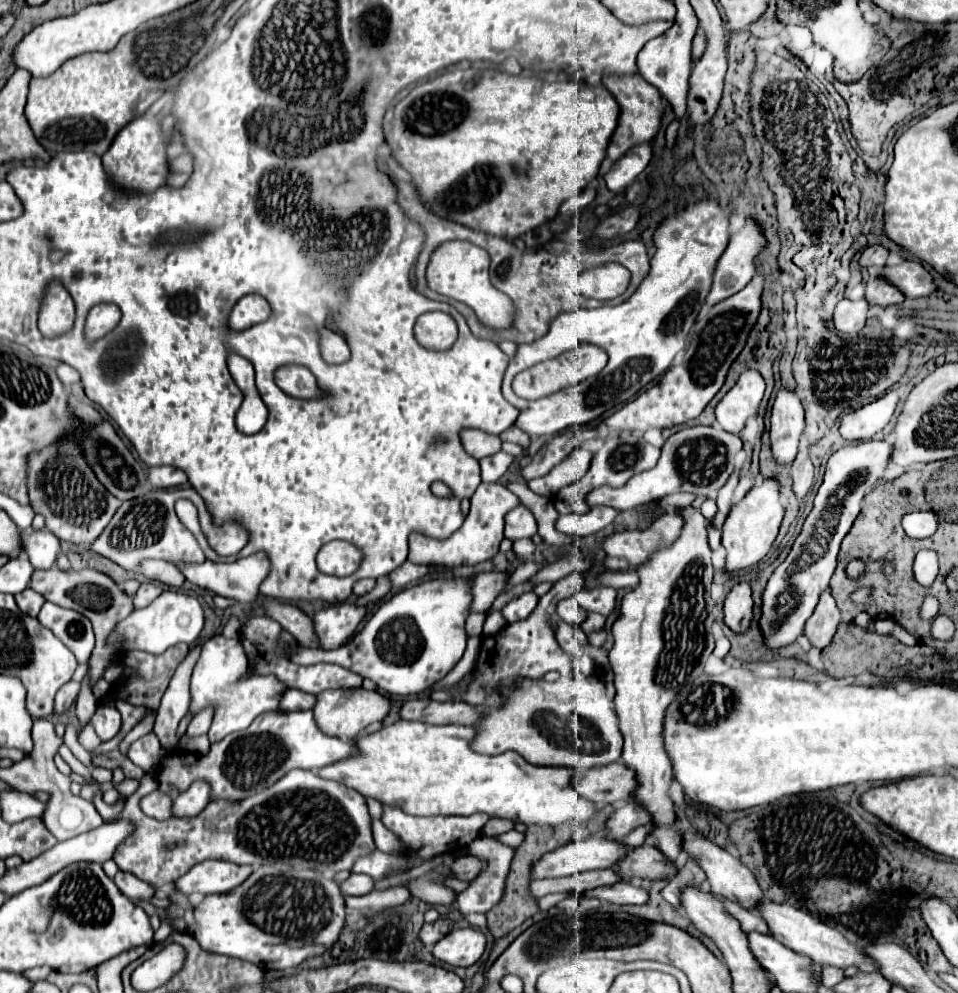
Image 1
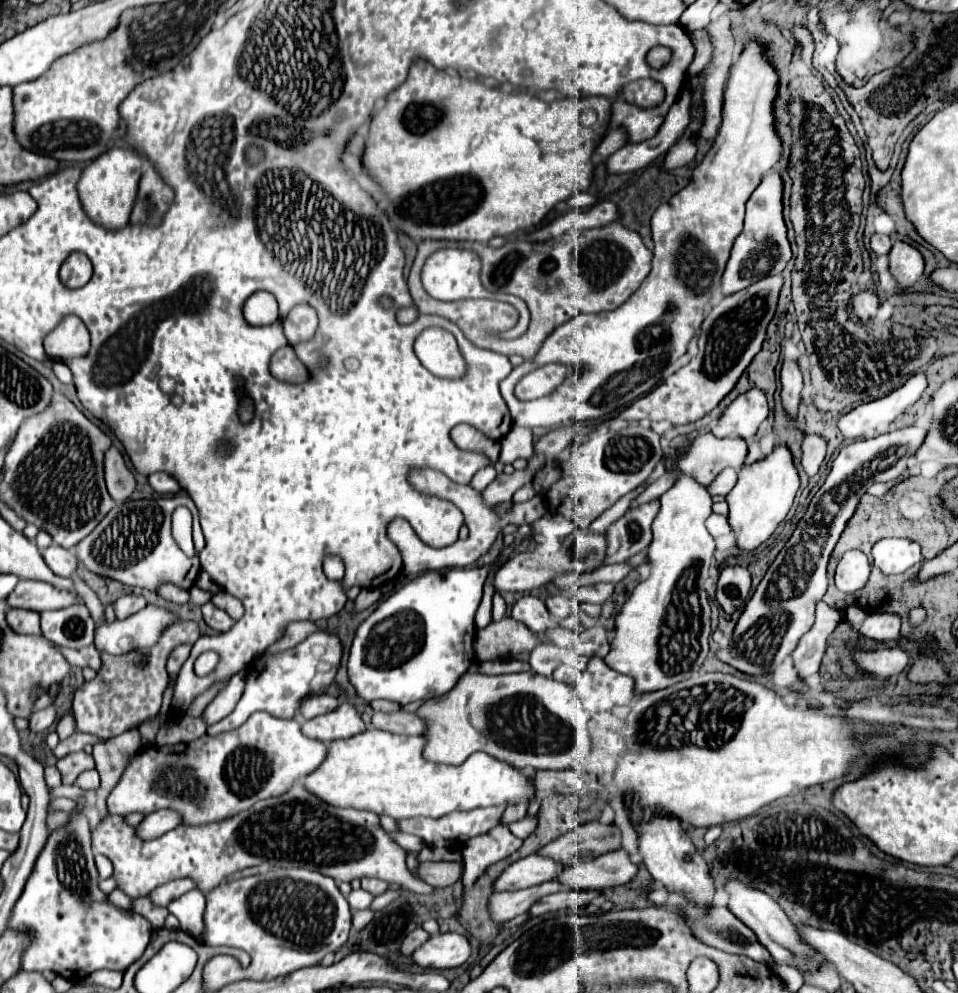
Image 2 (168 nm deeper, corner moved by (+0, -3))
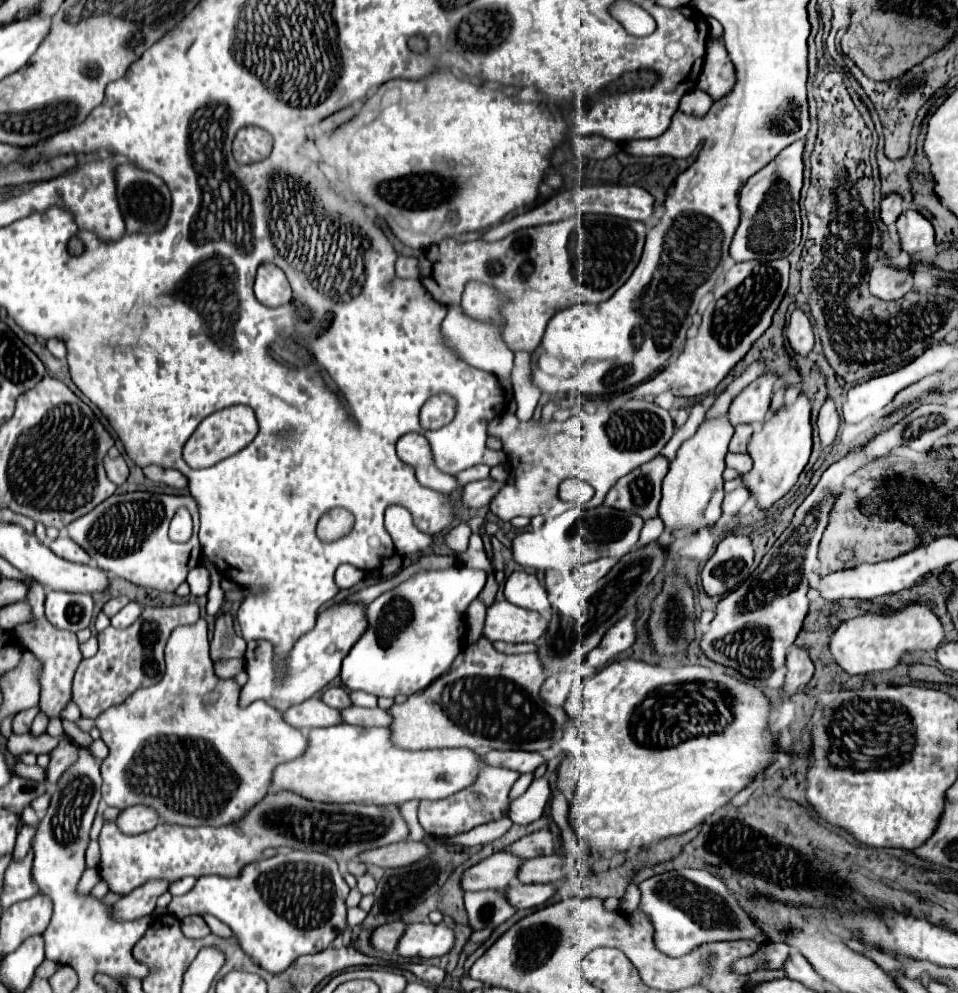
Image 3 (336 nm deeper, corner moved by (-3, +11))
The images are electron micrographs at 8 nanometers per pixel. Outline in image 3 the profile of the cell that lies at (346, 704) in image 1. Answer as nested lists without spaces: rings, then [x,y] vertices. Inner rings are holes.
[[[308,698],[302,704],[294,704],[286,712],[282,712],[282,716],[284,722],[302,730],[310,730],[316,726],[334,726],[342,722],[340,712],[326,706],[320,698]]]

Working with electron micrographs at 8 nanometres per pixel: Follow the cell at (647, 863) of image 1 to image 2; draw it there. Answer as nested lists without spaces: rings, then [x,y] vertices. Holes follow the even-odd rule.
[[[619,848],[589,862],[569,866],[561,876],[557,876],[557,880],[573,890],[603,890],[631,882],[637,872],[639,866],[631,862],[625,850]]]

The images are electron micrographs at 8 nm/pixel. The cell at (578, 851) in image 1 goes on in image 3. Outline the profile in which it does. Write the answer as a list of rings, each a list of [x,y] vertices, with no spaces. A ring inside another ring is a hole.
[[[496,852],[488,856],[484,862],[478,862],[476,866],[464,870],[460,876],[460,886],[464,892],[478,892],[478,890],[488,890],[488,888],[506,888],[514,882],[516,872],[524,860],[506,854],[506,852]]]

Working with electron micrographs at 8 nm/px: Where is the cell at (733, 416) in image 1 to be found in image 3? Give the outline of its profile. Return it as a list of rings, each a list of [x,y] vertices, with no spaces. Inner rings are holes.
[[[762,374],[752,384],[748,384],[730,404],[728,420],[732,426],[738,424],[754,424],[762,422],[770,410],[770,398],[774,382],[778,380],[776,374]]]

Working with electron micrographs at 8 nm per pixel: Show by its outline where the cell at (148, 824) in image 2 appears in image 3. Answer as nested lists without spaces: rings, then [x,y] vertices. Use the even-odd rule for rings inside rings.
[[[132,806],[132,808],[126,808],[118,814],[116,818],[116,826],[124,832],[124,834],[142,834],[142,832],[148,832],[152,830],[156,824],[158,824],[158,814],[148,808],[148,806]]]

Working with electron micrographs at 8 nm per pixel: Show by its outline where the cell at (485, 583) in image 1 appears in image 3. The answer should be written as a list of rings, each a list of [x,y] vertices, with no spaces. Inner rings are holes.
[[[602,504],[600,508],[576,508],[574,512],[568,510],[566,514],[548,518],[538,530],[518,534],[512,542],[514,560],[520,566],[536,568],[538,572],[550,568],[558,572],[572,572],[578,564],[592,562],[604,556],[620,558],[630,552],[640,538],[642,524],[644,520],[640,520],[640,516],[632,512],[616,512],[616,508],[608,508],[606,504]]]

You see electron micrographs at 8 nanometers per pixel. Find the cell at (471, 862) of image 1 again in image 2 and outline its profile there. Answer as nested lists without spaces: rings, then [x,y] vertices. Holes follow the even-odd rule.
[[[425,862],[425,864],[419,864],[421,880],[435,886],[435,888],[453,886],[461,878],[461,874],[463,874],[461,862]]]

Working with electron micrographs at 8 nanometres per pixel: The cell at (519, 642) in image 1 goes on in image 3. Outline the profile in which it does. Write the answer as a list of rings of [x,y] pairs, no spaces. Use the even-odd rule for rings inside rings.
[[[658,454],[648,464],[642,464],[640,468],[634,468],[628,472],[628,476],[622,476],[616,486],[610,488],[606,496],[606,504],[618,510],[628,510],[644,520],[654,518],[658,514],[660,504],[660,486],[662,478],[668,472],[668,460],[666,456]]]

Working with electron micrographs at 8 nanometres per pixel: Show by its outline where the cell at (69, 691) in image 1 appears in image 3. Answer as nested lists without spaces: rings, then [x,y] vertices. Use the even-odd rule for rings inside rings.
[[[30,708],[30,710],[24,710],[24,712],[16,714],[14,720],[12,720],[12,732],[14,734],[28,734],[30,724],[32,724],[36,714],[38,714],[38,708]]]

